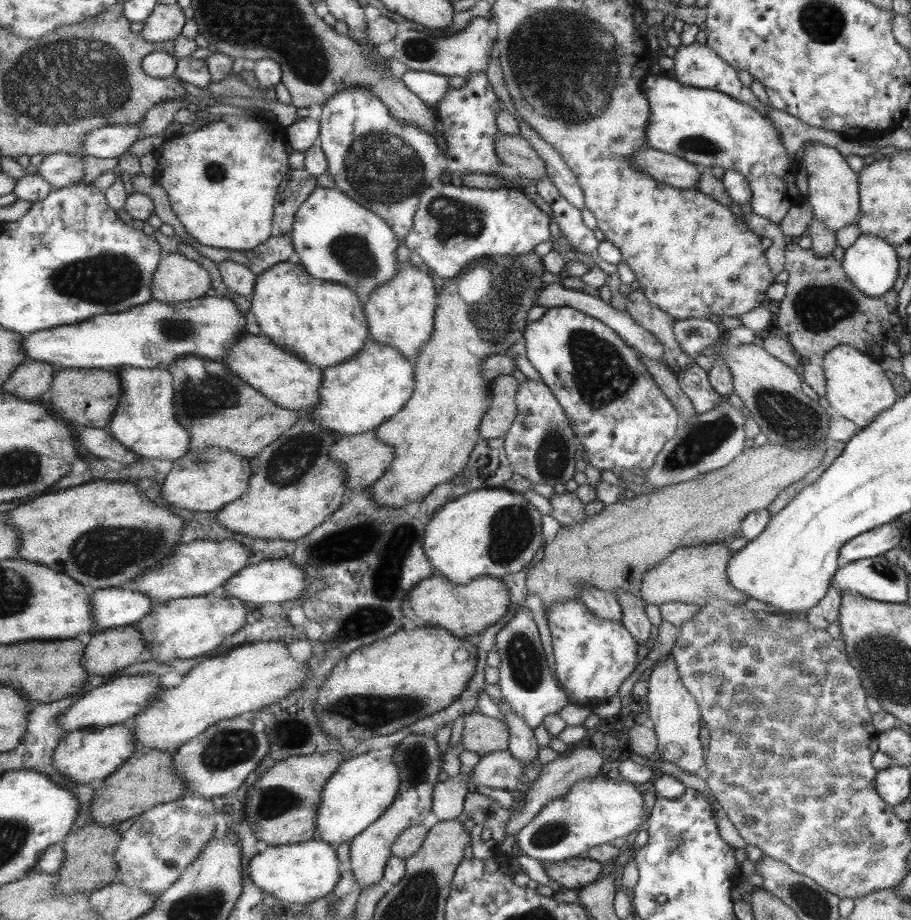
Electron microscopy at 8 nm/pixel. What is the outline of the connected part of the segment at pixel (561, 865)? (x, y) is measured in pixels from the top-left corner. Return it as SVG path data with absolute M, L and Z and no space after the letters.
M575 856L558 862L539 862L547 877L566 889L578 889L596 882L602 875L603 865L586 856Z

